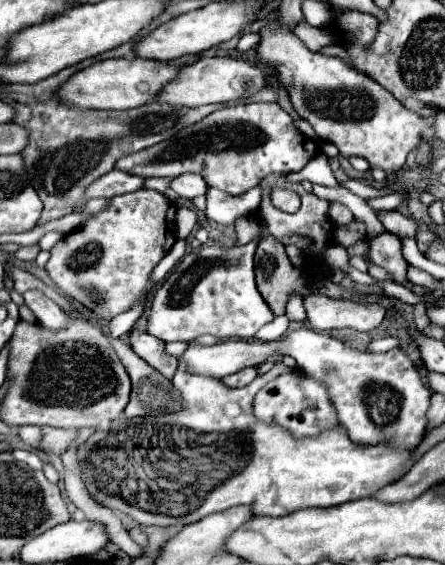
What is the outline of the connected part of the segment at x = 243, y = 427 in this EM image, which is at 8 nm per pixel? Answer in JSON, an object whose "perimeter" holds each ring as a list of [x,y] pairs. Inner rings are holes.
{"perimeter":[[[282,356],[275,366],[262,377],[256,377],[250,385],[242,387],[242,389],[230,389],[230,387],[224,387],[220,381],[216,379],[210,379],[210,377],[202,377],[202,375],[192,375],[186,371],[184,365],[178,365],[178,371],[172,379],[172,385],[180,391],[180,397],[182,397],[182,409],[176,411],[176,413],[166,413],[166,415],[150,415],[150,417],[118,417],[110,423],[110,427],[106,429],[98,429],[96,431],[96,439],[92,441],[86,441],[82,445],[78,445],[76,453],[78,453],[78,461],[82,461],[86,465],[84,469],[84,483],[88,485],[88,491],[90,491],[90,497],[112,509],[112,511],[118,511],[118,513],[124,513],[128,517],[132,517],[136,523],[140,525],[158,525],[158,527],[168,527],[168,525],[190,525],[190,523],[196,523],[212,513],[220,513],[220,511],[228,511],[230,507],[238,507],[238,505],[246,505],[252,509],[254,515],[272,515],[272,517],[280,517],[280,515],[288,515],[296,509],[302,509],[302,507],[334,507],[334,505],[342,505],[346,501],[356,501],[356,499],[364,499],[364,497],[370,497],[374,491],[382,489],[384,485],[396,481],[400,475],[402,475],[402,467],[408,463],[410,459],[410,451],[398,451],[394,447],[388,447],[388,445],[358,445],[358,443],[350,443],[344,427],[336,427],[332,431],[324,431],[322,435],[318,437],[302,437],[302,439],[296,439],[292,437],[286,429],[282,427],[274,427],[274,425],[266,425],[266,423],[260,423],[258,419],[254,419],[252,415],[252,399],[254,395],[270,381],[274,379],[276,375],[280,373],[288,373],[288,371],[294,371],[294,369],[288,369],[283,364]]]}

